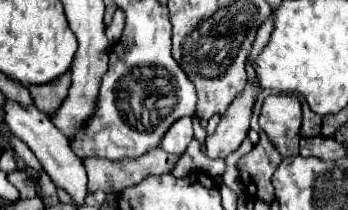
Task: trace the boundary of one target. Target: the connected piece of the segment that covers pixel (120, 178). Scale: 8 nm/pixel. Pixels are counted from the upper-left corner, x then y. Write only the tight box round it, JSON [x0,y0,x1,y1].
[84,147,176,193]

